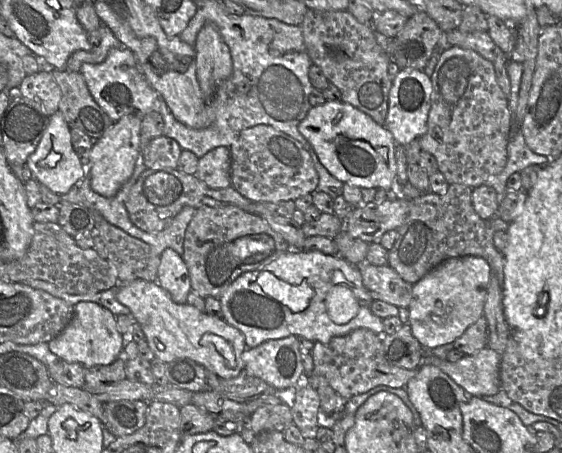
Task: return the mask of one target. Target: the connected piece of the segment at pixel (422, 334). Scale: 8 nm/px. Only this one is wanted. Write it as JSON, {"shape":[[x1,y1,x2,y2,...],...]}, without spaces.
{"shape":[[481,256,450,258,413,284,409,304,409,324,423,348,433,349,453,343,464,331,484,315,487,289,492,274,487,260]]}

